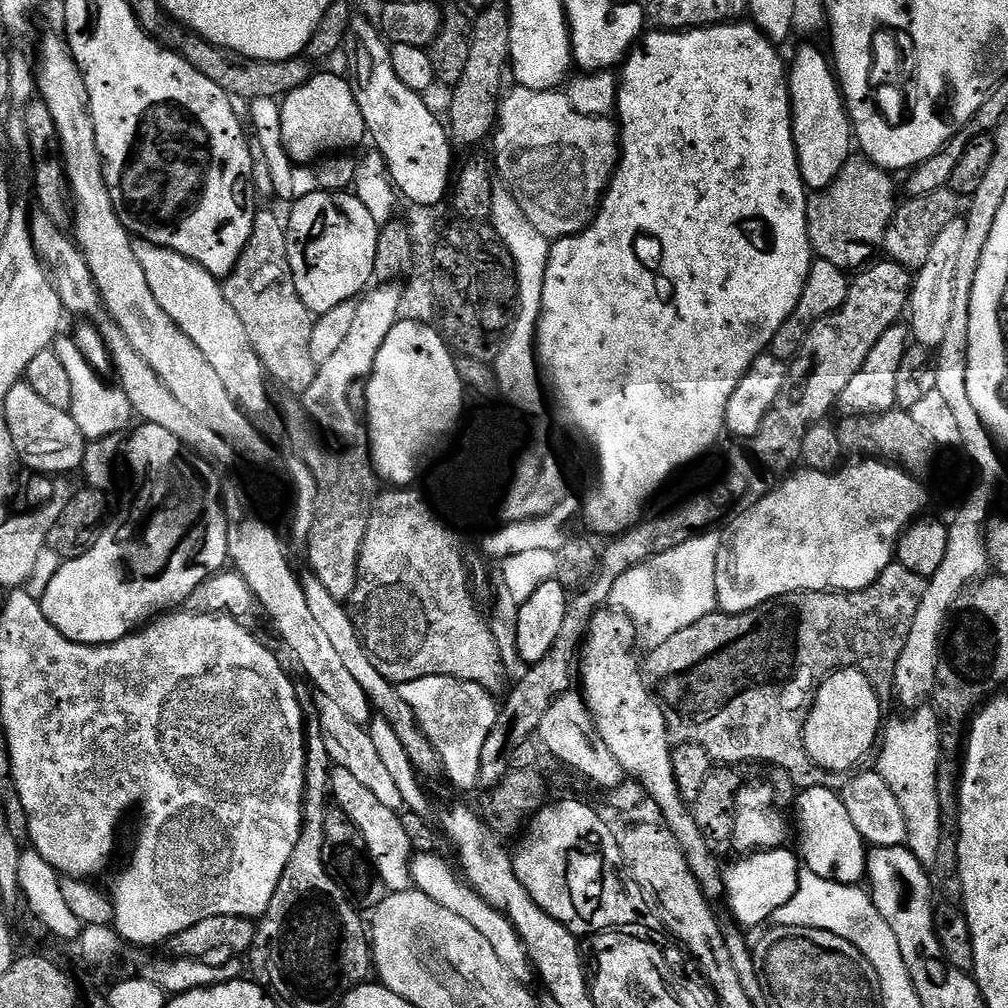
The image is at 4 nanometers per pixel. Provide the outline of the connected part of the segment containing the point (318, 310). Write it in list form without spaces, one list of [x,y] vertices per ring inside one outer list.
[[[317,190],[306,198],[296,200],[291,208],[292,213],[286,216],[288,258],[290,270],[293,271],[294,285],[302,302],[313,314],[321,316],[334,310],[334,306],[355,301],[373,283],[381,225],[376,224],[374,218],[370,216],[370,211],[366,210],[366,206],[362,204],[358,196],[348,192]]]

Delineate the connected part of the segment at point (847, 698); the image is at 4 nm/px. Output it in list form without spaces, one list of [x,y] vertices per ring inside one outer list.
[[[856,668],[832,672],[817,689],[804,722],[804,745],[811,760],[828,772],[849,773],[855,769],[879,739],[882,728],[880,703],[879,693],[864,672]]]

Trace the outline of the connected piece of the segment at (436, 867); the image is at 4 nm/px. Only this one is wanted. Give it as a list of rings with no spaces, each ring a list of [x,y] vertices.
[[[421,852],[413,855],[412,883],[415,891],[426,894],[426,898],[434,898],[434,902],[438,902],[438,906],[446,906],[446,910],[458,914],[458,918],[466,918],[466,922],[470,922],[470,926],[474,926],[474,930],[478,930],[478,934],[482,934],[482,938],[486,938],[486,942],[490,942],[494,954],[498,954],[502,966],[506,966],[506,970],[510,970],[510,974],[514,974],[514,978],[518,978],[521,982],[531,981],[534,969],[528,959],[528,951],[524,949],[519,934],[514,930],[514,926],[508,921],[507,916],[499,908],[487,904],[462,879],[461,873],[451,863],[449,864],[436,852]]]

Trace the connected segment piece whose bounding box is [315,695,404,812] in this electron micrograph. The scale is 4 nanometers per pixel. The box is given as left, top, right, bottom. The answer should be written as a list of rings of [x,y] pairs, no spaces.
[[[317,695],[315,699],[316,712],[320,715],[320,732],[324,736],[328,757],[333,765],[342,770],[350,770],[350,774],[354,774],[354,778],[358,778],[358,782],[362,782],[362,786],[366,786],[366,790],[370,790],[370,794],[374,794],[374,798],[382,802],[382,806],[400,812],[404,808],[402,794],[394,782],[394,777],[387,772],[385,764],[382,763],[382,757],[378,755],[378,749],[374,747],[367,727],[350,722],[350,718],[346,718],[346,713],[336,703],[330,702],[330,698]]]

